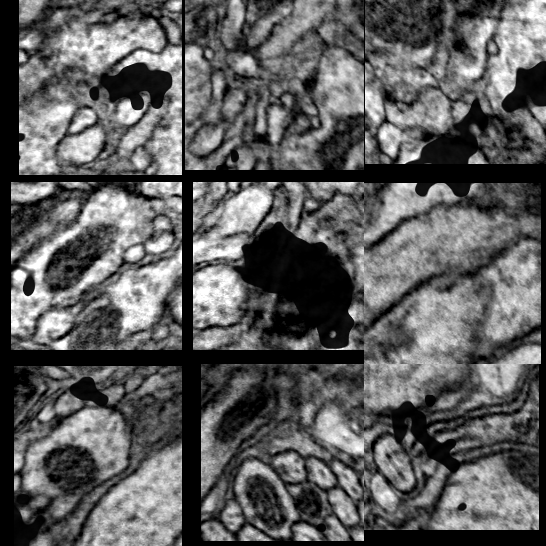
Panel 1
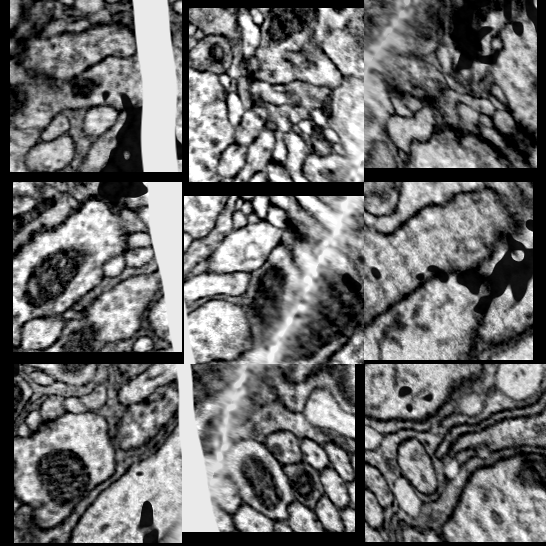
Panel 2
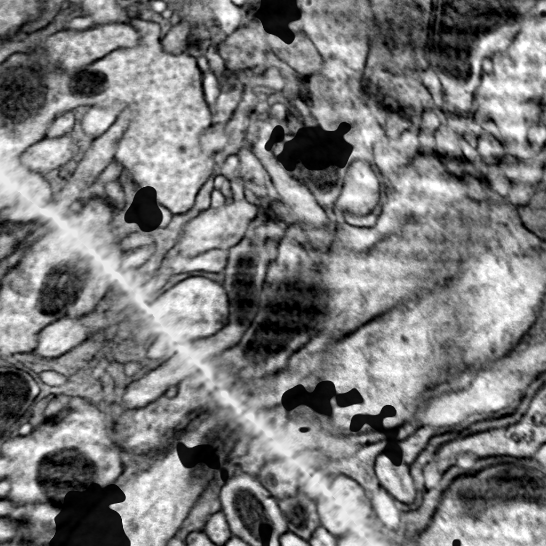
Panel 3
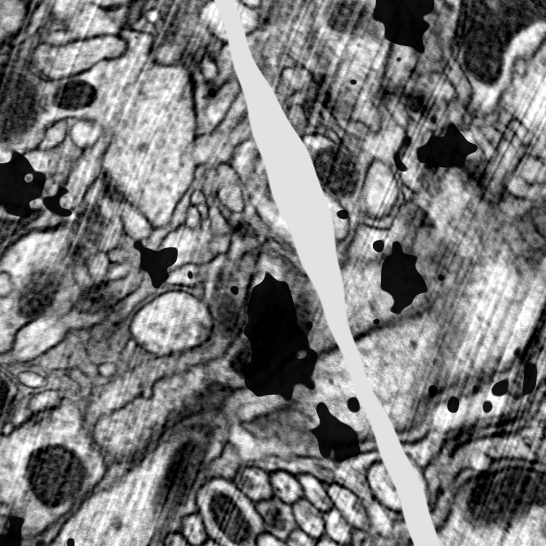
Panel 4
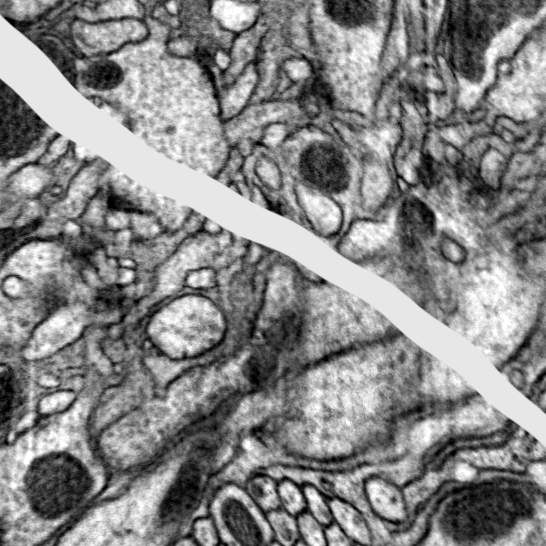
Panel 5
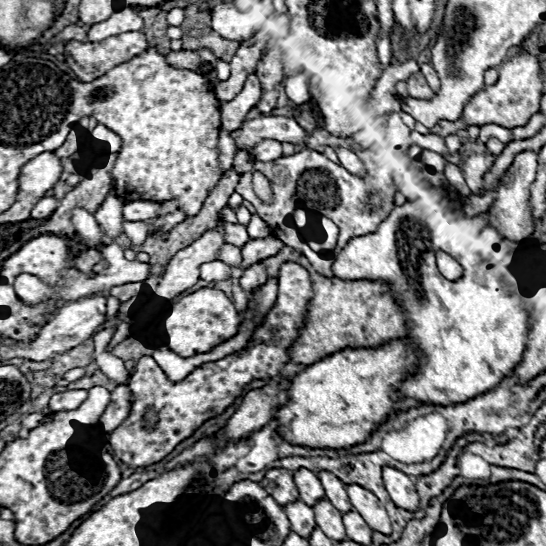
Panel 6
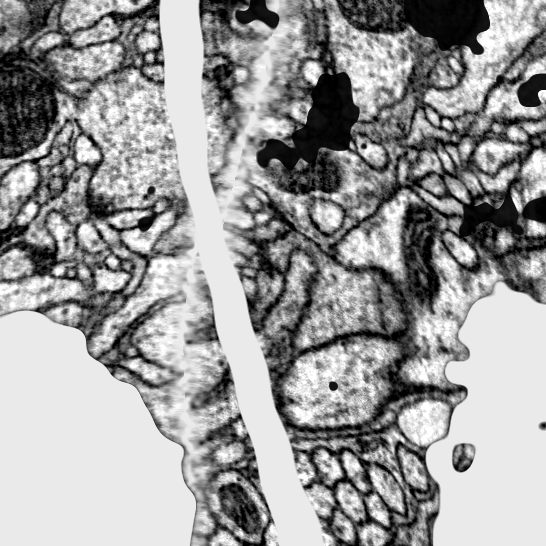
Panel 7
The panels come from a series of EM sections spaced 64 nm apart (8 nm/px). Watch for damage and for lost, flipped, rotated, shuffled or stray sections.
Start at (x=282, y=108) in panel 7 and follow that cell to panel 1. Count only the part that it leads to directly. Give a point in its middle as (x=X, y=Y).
(x=209, y=137)

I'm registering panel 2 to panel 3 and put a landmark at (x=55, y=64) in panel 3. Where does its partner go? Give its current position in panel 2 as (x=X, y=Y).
(x=50, y=69)

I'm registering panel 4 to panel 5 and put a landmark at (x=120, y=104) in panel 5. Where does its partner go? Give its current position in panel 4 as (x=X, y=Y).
(x=94, y=122)

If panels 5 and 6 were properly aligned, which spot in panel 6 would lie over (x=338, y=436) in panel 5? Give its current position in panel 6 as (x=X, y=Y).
(x=354, y=425)

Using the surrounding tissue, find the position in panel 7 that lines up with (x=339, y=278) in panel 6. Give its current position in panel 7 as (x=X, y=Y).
(x=349, y=260)

